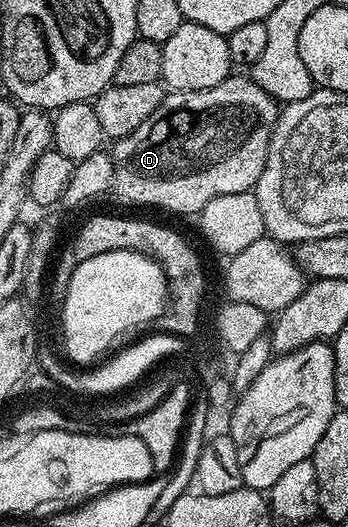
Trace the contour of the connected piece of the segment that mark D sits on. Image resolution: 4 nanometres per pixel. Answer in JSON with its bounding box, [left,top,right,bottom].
[111,73,281,216]

